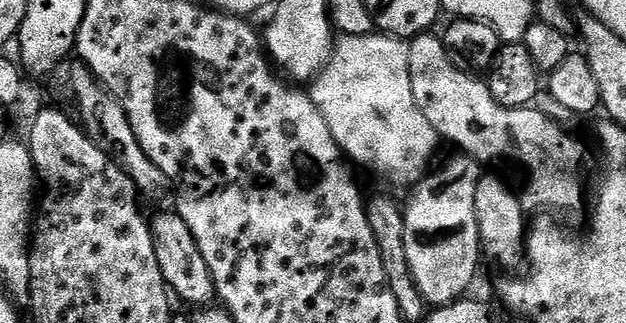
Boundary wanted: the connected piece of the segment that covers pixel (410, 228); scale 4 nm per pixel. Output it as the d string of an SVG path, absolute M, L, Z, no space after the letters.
M456 154L453 157L453 160L446 161L441 168L433 167L425 172L411 189L413 192L408 205L405 203L402 208L406 226L406 262L410 262L410 274L414 282L418 282L418 290L429 306L453 304L461 299L467 293L464 291L475 282L476 271L480 268L480 260L482 261L478 214L474 210L474 194L478 194L482 168L466 155Z

